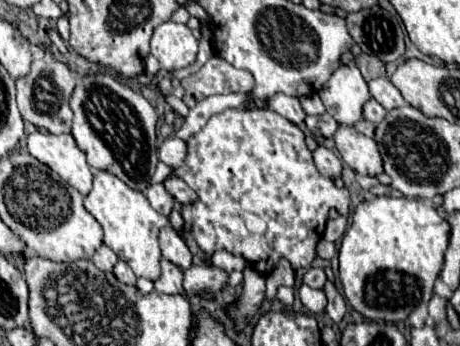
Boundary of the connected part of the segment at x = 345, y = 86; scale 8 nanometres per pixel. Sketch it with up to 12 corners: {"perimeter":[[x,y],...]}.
{"perimeter":[[341,65],[319,91],[339,125],[355,125],[371,99],[355,65]]}

